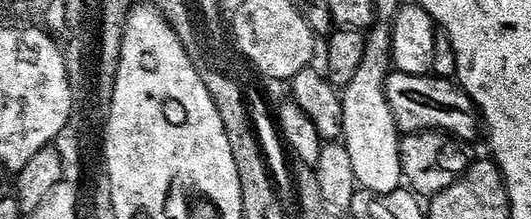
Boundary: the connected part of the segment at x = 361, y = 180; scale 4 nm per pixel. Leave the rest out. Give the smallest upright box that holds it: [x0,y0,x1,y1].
[341,22,404,196]

